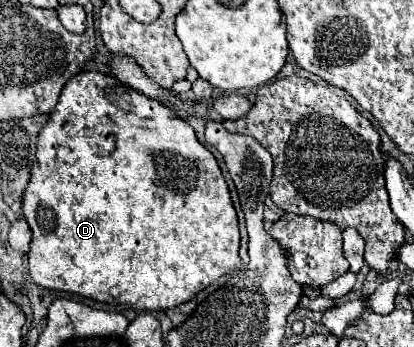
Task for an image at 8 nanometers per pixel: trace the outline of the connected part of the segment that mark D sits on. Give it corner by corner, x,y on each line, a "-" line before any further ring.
81,71
63,87
55,111
49,115
47,125
39,133
37,159
33,163
31,181
23,191
23,217
33,231
29,251
29,275
33,283
45,289
69,291
83,297
91,297
101,303
127,305
133,307
135,311
161,311
193,299
201,289
217,281
221,275
241,269
241,259
237,255
239,251
237,213
233,209
227,183
213,153
197,141
193,127
179,115
173,115
169,107
161,107
161,103
153,103
153,99
137,95
137,91
133,91
119,79
99,75
95,71

